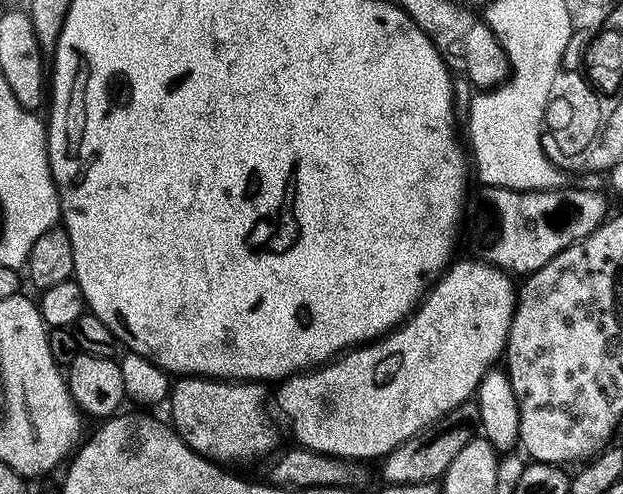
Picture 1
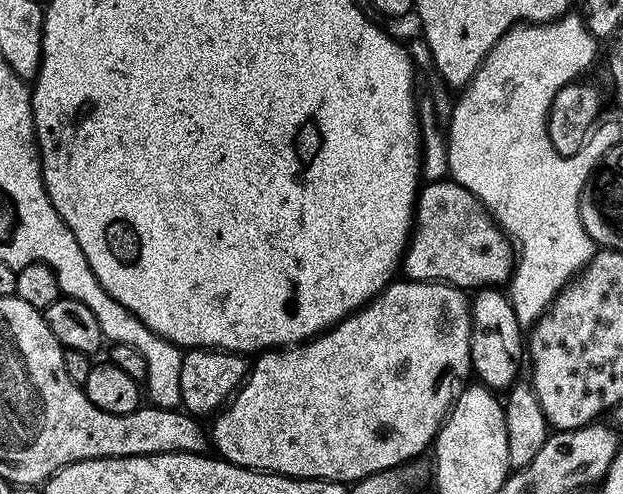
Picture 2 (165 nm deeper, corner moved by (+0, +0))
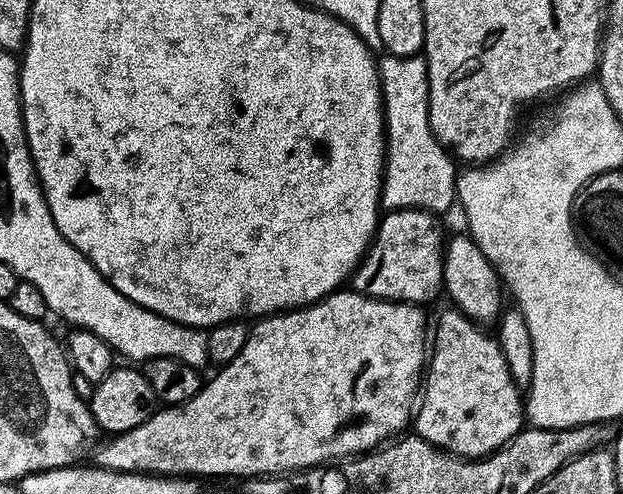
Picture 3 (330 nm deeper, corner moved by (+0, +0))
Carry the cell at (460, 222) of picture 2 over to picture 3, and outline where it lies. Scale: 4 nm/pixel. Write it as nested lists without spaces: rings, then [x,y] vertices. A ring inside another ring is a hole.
[[[402,208],[394,209],[392,211],[385,211],[381,215],[380,223],[376,225],[376,234],[372,238],[372,243],[368,246],[368,251],[364,253],[359,264],[356,265],[351,277],[350,284],[355,291],[361,292],[364,296],[372,296],[375,300],[394,300],[401,304],[419,304],[421,306],[427,305],[427,300],[432,300],[436,295],[441,295],[444,287],[444,245],[446,243],[446,236],[440,233],[440,224],[435,215],[426,209],[422,208]]]

